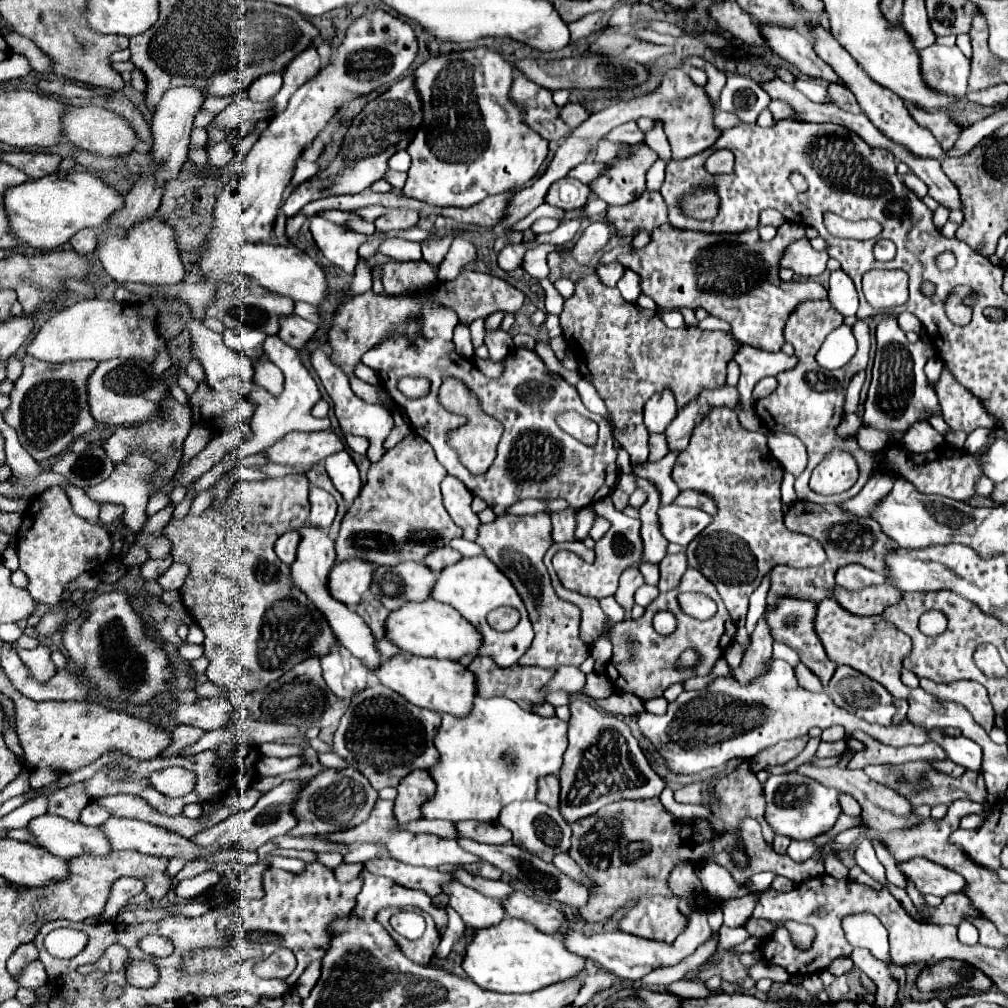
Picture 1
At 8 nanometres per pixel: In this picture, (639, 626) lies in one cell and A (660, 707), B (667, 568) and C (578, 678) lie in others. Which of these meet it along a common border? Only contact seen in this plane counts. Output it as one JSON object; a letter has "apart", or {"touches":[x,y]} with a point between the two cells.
{"A":{"touches":[653,698]},"B":{"touches":[678,584]},"C":"apart"}

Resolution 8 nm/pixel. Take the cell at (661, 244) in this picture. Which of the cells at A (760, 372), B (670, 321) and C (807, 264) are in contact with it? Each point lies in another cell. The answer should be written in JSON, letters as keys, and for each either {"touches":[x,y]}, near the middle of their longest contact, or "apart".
{"A":{"touches":[760,349]},"B":{"touches":[671,309]},"C":{"touches":[787,247]}}

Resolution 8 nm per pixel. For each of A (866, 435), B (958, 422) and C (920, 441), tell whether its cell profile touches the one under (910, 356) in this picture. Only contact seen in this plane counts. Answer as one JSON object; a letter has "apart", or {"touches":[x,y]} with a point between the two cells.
{"A":{"touches":[875,429]},"B":{"touches":[937,398]},"C":{"touches":[914,424]}}

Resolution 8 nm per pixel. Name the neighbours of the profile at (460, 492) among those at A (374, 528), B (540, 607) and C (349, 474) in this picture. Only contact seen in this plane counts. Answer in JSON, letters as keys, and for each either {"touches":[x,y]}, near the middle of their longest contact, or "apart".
{"A":{"touches":[452,520]},"B":{"touches":[478,531]},"C":"apart"}

